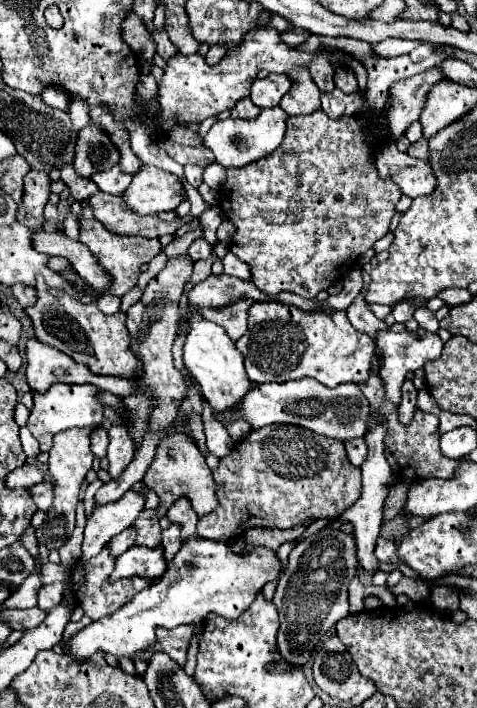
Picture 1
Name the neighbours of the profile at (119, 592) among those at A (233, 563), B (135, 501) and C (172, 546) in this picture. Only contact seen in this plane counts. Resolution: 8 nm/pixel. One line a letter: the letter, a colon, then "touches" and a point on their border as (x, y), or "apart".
A: touches (123, 604)
B: touches (94, 555)
C: apart

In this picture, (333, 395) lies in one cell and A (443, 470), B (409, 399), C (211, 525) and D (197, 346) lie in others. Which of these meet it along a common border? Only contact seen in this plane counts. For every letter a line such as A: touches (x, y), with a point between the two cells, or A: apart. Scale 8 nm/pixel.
A: touches (369, 403)
B: apart
C: touches (303, 427)
D: touches (234, 405)

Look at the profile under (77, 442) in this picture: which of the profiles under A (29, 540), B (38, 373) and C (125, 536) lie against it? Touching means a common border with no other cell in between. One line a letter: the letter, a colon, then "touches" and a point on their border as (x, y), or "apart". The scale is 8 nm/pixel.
A: touches (36, 537)
B: apart
C: apart

